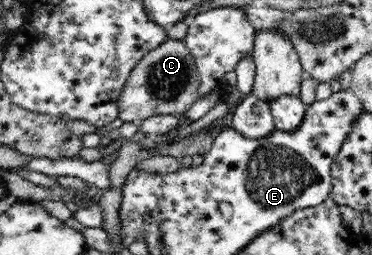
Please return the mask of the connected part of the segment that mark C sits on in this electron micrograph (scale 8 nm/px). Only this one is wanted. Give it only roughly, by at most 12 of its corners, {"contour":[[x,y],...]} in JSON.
{"contour":[[180,39],[147,52],[118,100],[119,118],[180,117],[200,73]]}

